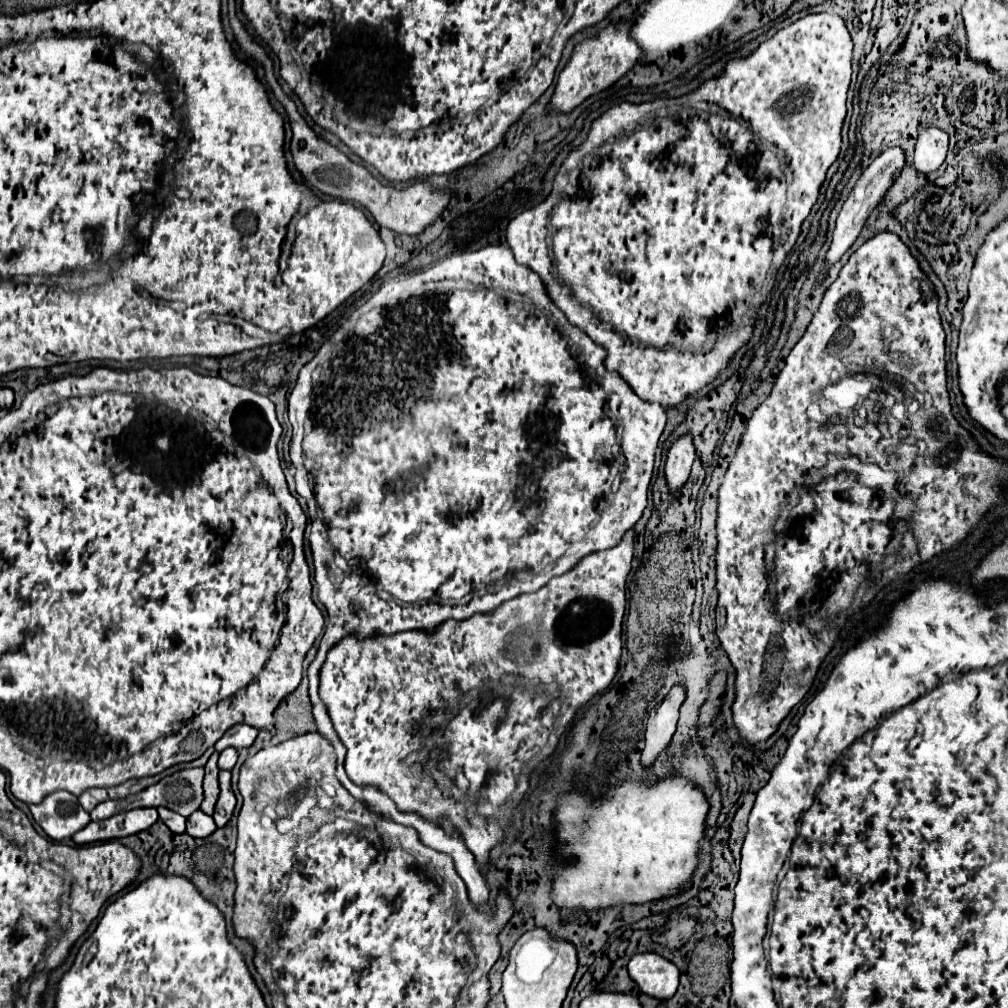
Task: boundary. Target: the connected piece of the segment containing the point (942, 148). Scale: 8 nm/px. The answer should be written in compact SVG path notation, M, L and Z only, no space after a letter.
M924 128L918 132L914 146L914 168L918 172L934 172L946 158L948 134L940 128Z

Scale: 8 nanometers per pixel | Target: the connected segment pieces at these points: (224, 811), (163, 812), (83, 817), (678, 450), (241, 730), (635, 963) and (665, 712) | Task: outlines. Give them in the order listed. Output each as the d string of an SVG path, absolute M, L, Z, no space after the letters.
M222 770L220 772L220 798L218 798L218 804L216 804L216 810L212 814L214 822L218 828L222 828L232 812L234 812L234 806L236 806L236 796L232 792L232 782L230 782L230 772L228 770Z
M158 808L158 814L160 814L160 820L174 832L174 834L184 834L184 828L186 828L186 818L168 810L168 808Z
M52 792L40 804L30 806L34 822L52 840L74 836L90 822L90 814L80 806L78 798L68 792Z
M684 434L680 436L668 450L668 460L666 460L666 480L672 488L672 492L678 496L682 484L688 480L690 476L690 468L694 462L694 444L692 444L692 436Z
M238 724L236 728L230 728L218 742L216 742L216 752L222 752L224 748L236 748L236 750L240 750L240 748L250 748L252 746L252 742L256 740L256 734L258 734L258 730L256 728L248 728L248 726L244 726L244 724Z
M652 952L632 956L628 962L628 974L638 984L640 992L658 1000L668 1000L676 994L680 976L672 962Z
M674 684L666 694L662 704L650 714L646 726L646 748L642 752L644 768L650 768L654 758L668 746L678 722L678 710L686 700L686 688L682 684Z

